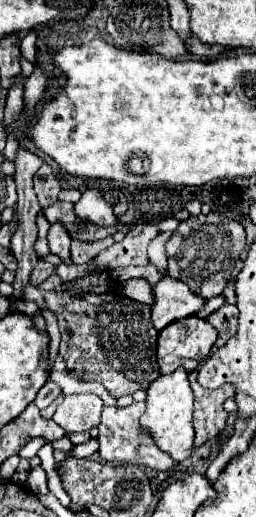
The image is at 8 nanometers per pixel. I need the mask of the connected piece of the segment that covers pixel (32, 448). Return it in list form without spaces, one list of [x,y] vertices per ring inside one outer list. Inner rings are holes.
[[[36,437],[36,439],[32,439],[30,443],[26,443],[18,453],[20,453],[20,457],[24,457],[24,459],[30,459],[30,457],[34,457],[36,453],[38,453],[38,449],[42,447],[42,445],[46,445],[46,439],[42,439],[42,437]]]

